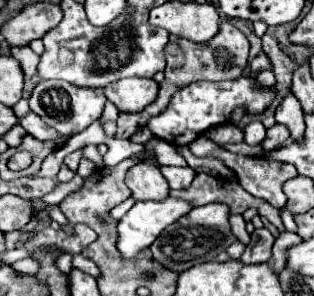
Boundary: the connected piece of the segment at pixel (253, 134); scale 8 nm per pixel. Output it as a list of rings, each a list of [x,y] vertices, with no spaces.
[[[253,120],[243,128],[243,134],[245,134],[245,142],[255,146],[265,138],[265,126],[259,120]]]

